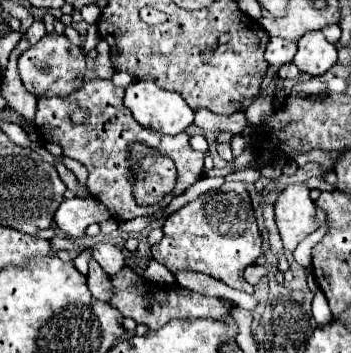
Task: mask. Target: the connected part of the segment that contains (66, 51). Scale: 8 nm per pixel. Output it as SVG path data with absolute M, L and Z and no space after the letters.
M47 33L39 43L31 45L19 57L19 75L23 85L37 97L69 95L83 85L85 75L85 55L83 49L69 41L65 33Z

